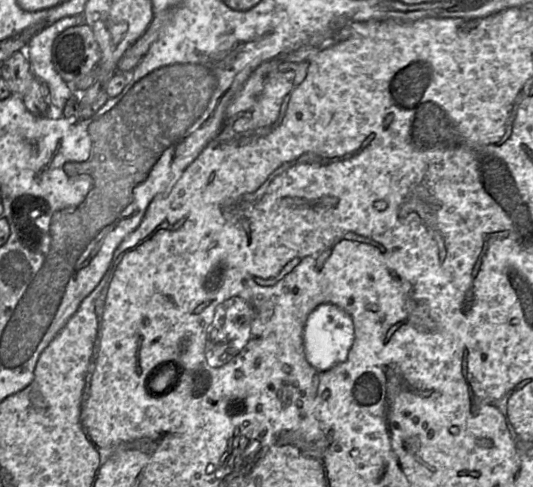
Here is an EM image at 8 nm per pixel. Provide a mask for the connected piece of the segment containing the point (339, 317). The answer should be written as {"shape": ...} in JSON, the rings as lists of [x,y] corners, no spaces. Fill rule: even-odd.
{"shape":[[[322,303],[306,317],[303,325],[303,351],[307,362],[314,368],[324,369],[327,362],[347,359],[355,340],[355,326],[351,315],[333,303]]]}

